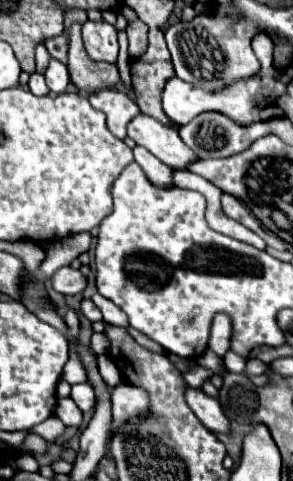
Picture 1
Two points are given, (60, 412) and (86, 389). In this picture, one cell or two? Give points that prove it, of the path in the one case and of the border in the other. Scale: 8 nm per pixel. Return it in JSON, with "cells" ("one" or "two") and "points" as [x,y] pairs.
{"cells":"two","points":[[70,397],[73,399],[73,402],[75,402],[75,404],[77,404],[77,406],[82,411],[84,411],[86,415]]}

